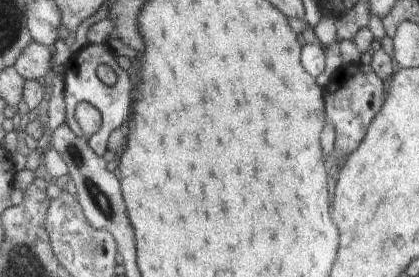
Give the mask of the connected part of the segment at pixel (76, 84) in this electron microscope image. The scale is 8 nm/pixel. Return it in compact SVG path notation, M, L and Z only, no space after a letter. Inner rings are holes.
M87 44L85 47L79 50L77 57L71 57L71 69L64 69L64 82L65 82L65 101L66 101L66 124L69 129L77 136L83 136L81 128L75 119L74 109L77 103L86 101L89 105L92 105L101 113L101 128L97 133L94 133L89 139L87 139L87 145L91 148L99 157L105 155L107 151L107 137L113 129L121 127L127 119L127 113L129 113L129 107L131 107L131 81L129 81L129 75L127 71L123 71L113 53L105 47L104 44ZM98 65L109 65L112 67L117 76L117 82L113 87L107 87L103 85L101 80L96 76L95 70Z

